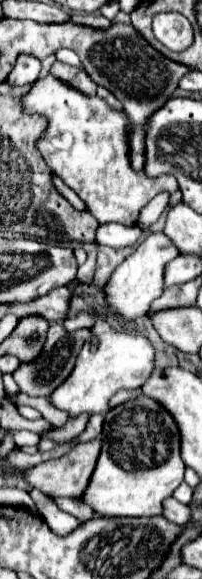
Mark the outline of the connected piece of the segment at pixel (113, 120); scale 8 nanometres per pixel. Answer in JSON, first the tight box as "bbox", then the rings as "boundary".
{"bbox":[21,75,179,225],"boundary":[[[47,75],[47,77],[37,79],[31,85],[31,89],[21,97],[21,107],[23,107],[23,113],[43,115],[47,119],[47,129],[35,143],[37,151],[45,159],[49,171],[55,173],[57,177],[61,177],[63,183],[67,187],[71,187],[87,203],[89,213],[93,213],[93,217],[99,223],[115,221],[115,223],[123,223],[123,225],[135,225],[139,211],[157,193],[179,189],[175,177],[169,177],[169,173],[159,175],[159,177],[149,177],[145,171],[133,171],[131,161],[129,161],[129,129],[131,129],[131,123],[129,123],[125,111],[111,109],[101,97],[97,97],[97,95],[87,97],[81,91],[77,91],[75,87],[67,85],[65,81],[61,81],[53,75]]]}

